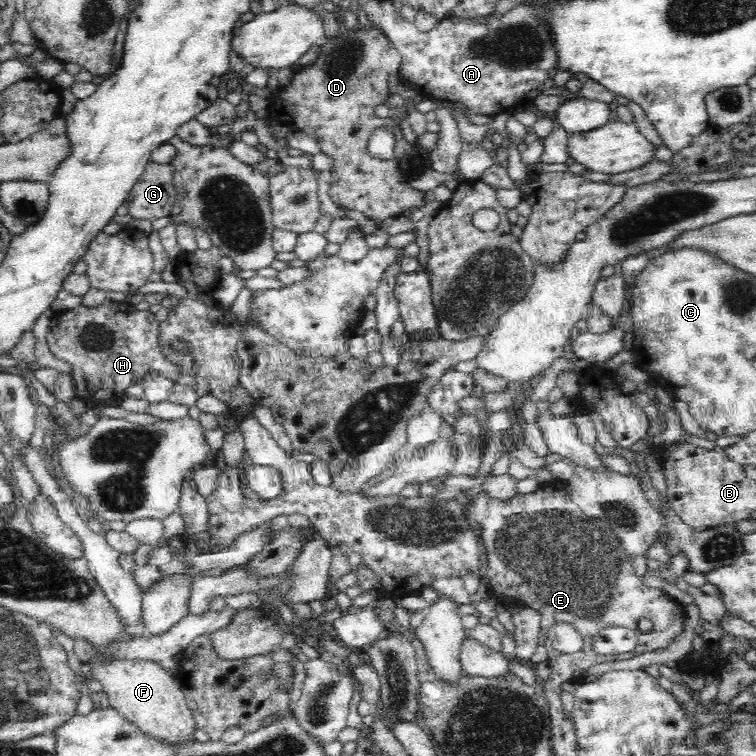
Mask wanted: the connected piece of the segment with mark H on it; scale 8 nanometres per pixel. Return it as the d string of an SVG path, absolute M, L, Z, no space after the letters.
M106 300L100 306L88 308L78 305L72 310L65 310L53 315L46 336L49 350L60 360L66 360L72 366L72 386L76 399L82 400L89 410L96 406L120 406L120 399L132 386L142 385L149 373L158 373L172 380L175 384L188 385L199 396L209 394L208 382L204 378L185 374L180 366L168 362L157 347L158 320L150 310L136 311L127 300L116 302Z

